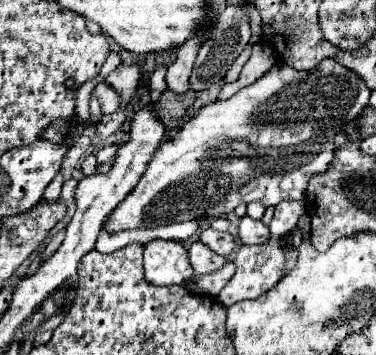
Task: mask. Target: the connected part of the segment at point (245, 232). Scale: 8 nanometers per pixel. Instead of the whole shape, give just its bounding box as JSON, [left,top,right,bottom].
[238,214,268,244]

